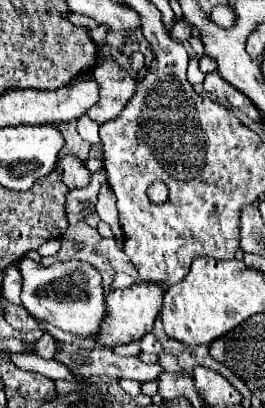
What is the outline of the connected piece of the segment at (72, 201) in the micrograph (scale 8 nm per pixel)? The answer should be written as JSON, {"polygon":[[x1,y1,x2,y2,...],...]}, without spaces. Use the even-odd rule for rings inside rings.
{"polygon":[[99,170,91,176,89,186,81,188,81,190,71,190,67,194,67,218,69,224,77,224,81,220,87,218,87,214,91,214,95,210,97,204,97,194,101,184,107,180,105,170]]}

